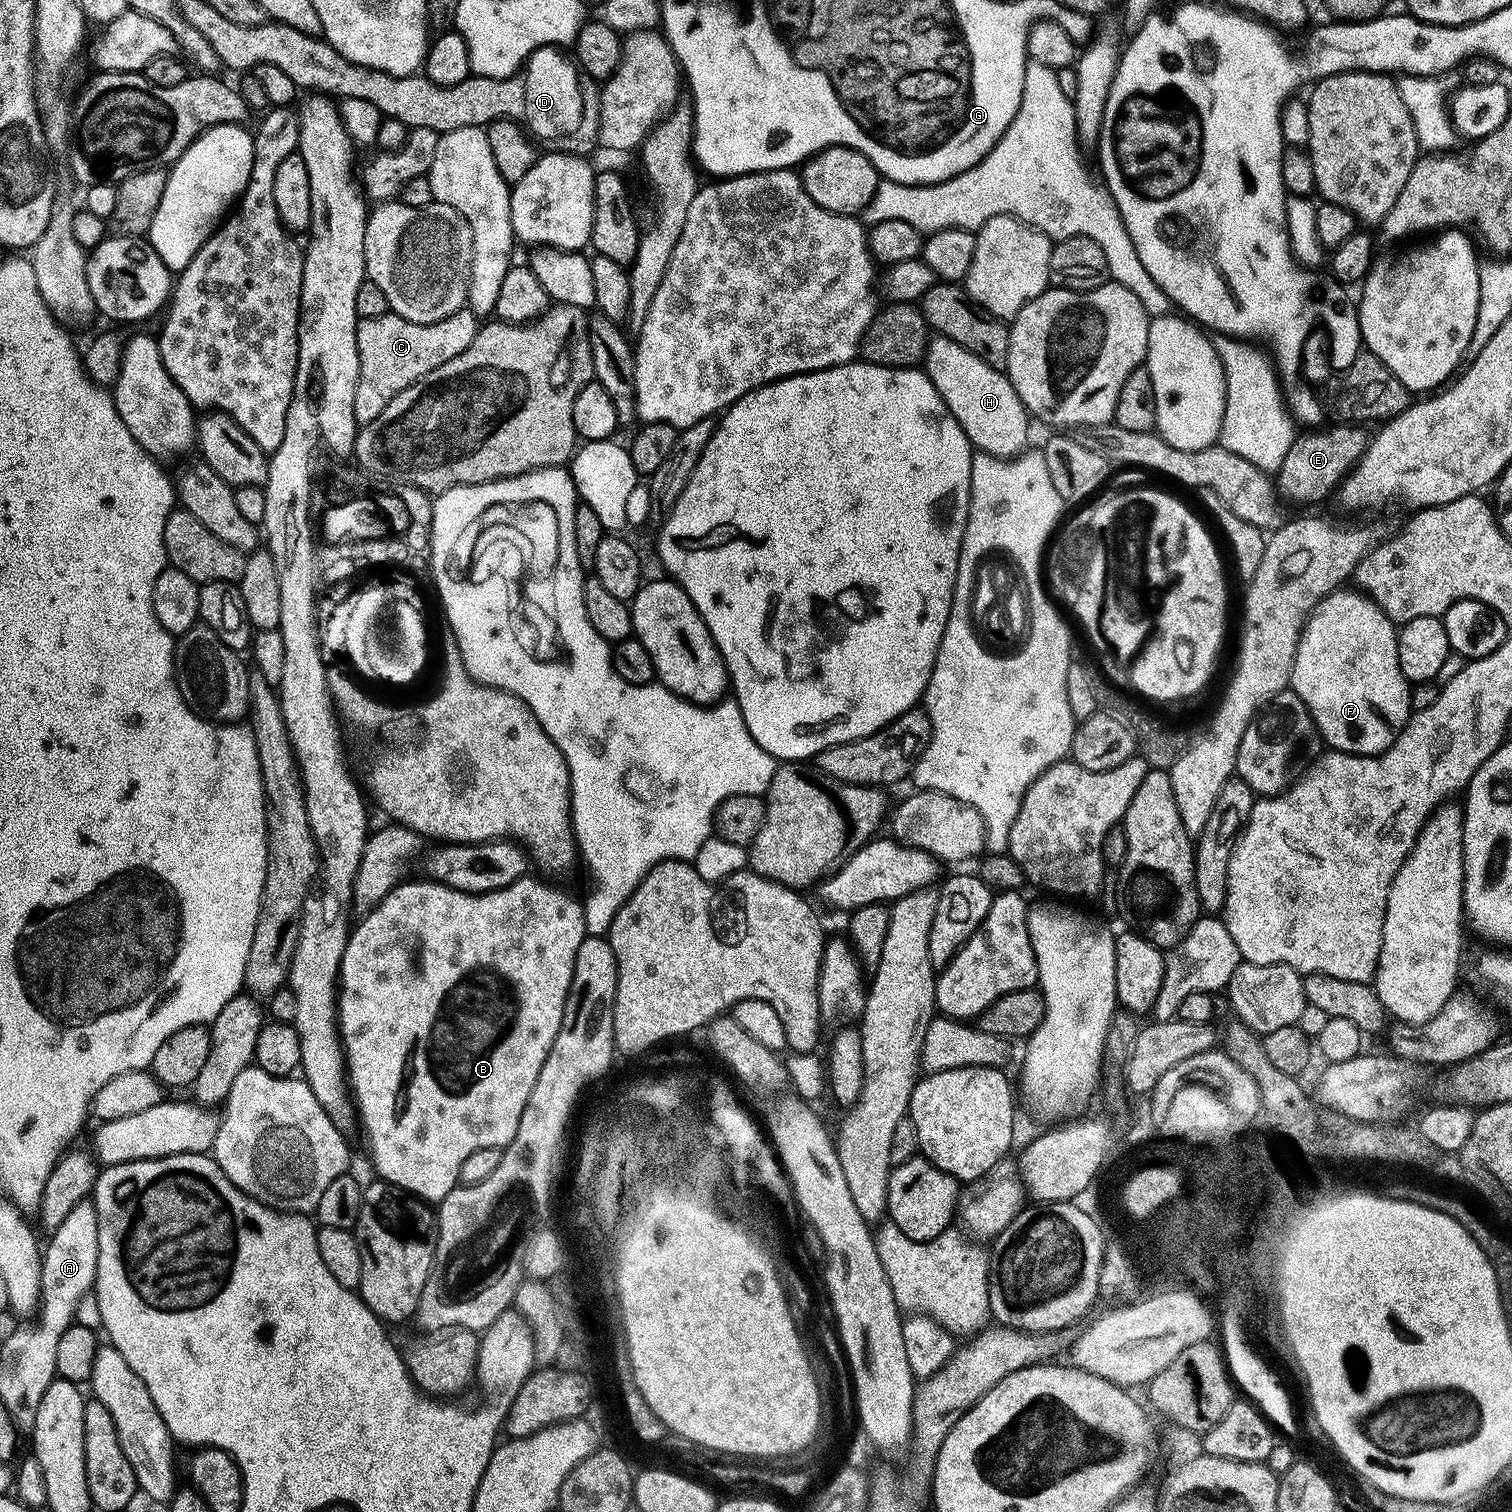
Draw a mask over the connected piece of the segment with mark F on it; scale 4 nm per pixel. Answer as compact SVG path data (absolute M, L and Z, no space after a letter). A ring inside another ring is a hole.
M1337 590L1320 601L1312 611L1300 644L1296 647L1296 661L1292 667L1291 691L1302 698L1302 702L1316 723L1319 739L1337 752L1351 752L1354 756L1378 756L1386 751L1403 728L1413 711L1410 685L1398 666L1397 625L1359 590L1344 592Z

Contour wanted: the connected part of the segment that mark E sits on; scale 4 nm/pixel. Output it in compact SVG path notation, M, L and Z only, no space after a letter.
M1339 422L1333 428L1328 428L1325 432L1320 430L1308 430L1305 434L1297 435L1296 440L1286 450L1286 458L1282 458L1282 466L1274 473L1274 483L1276 491L1285 501L1293 500L1296 504L1316 504L1319 500L1324 500L1328 496L1328 491L1335 489L1343 481L1344 477L1352 471L1352 467L1359 460L1360 455L1368 449L1370 439L1369 433L1364 433L1363 427L1352 422Z

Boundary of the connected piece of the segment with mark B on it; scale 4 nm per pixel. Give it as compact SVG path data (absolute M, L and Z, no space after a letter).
M535 875L523 876L518 882L506 886L502 890L493 892L483 892L475 896L469 892L459 892L445 884L437 884L434 880L419 878L420 880L409 879L401 882L392 889L386 898L373 910L363 917L360 925L351 929L348 937L348 945L342 954L340 963L340 978L338 981L338 1027L340 1039L346 1049L346 1075L350 1081L350 1091L354 1097L354 1107L358 1113L359 1123L364 1124L364 1132L368 1135L368 1144L372 1147L372 1164L376 1167L376 1172L384 1180L389 1180L392 1184L397 1184L400 1188L405 1188L408 1192L420 1196L424 1202L439 1202L450 1194L460 1184L460 1171L462 1162L474 1154L474 1150L486 1150L487 1148L507 1148L508 1144L516 1137L518 1122L522 1118L522 1110L526 1110L526 1098L530 1098L530 1090L534 1090L534 1082L538 1082L538 1070L542 1070L542 1062L546 1062L546 1054L558 1034L558 1026L562 1026L562 1014L566 1006L566 998L570 990L570 982L574 978L574 958L578 954L578 946L582 946L586 935L584 930L584 905L579 899L575 900L572 896L567 896L560 888L551 888L544 880L535 880Z

